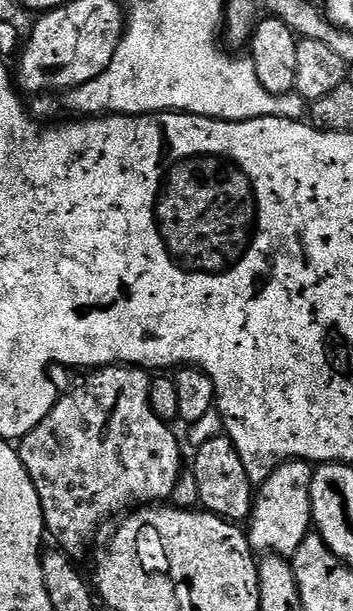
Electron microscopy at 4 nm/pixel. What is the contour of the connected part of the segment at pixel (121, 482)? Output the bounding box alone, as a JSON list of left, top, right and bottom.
[19,366,181,558]

